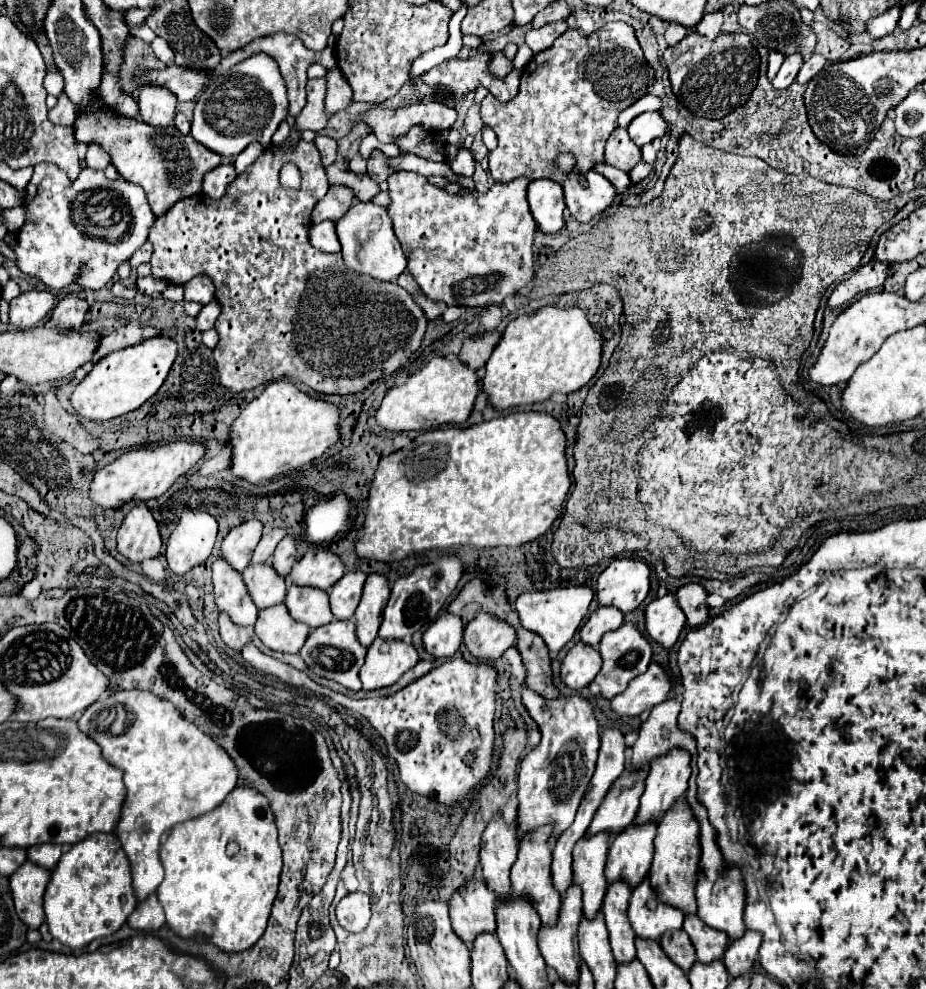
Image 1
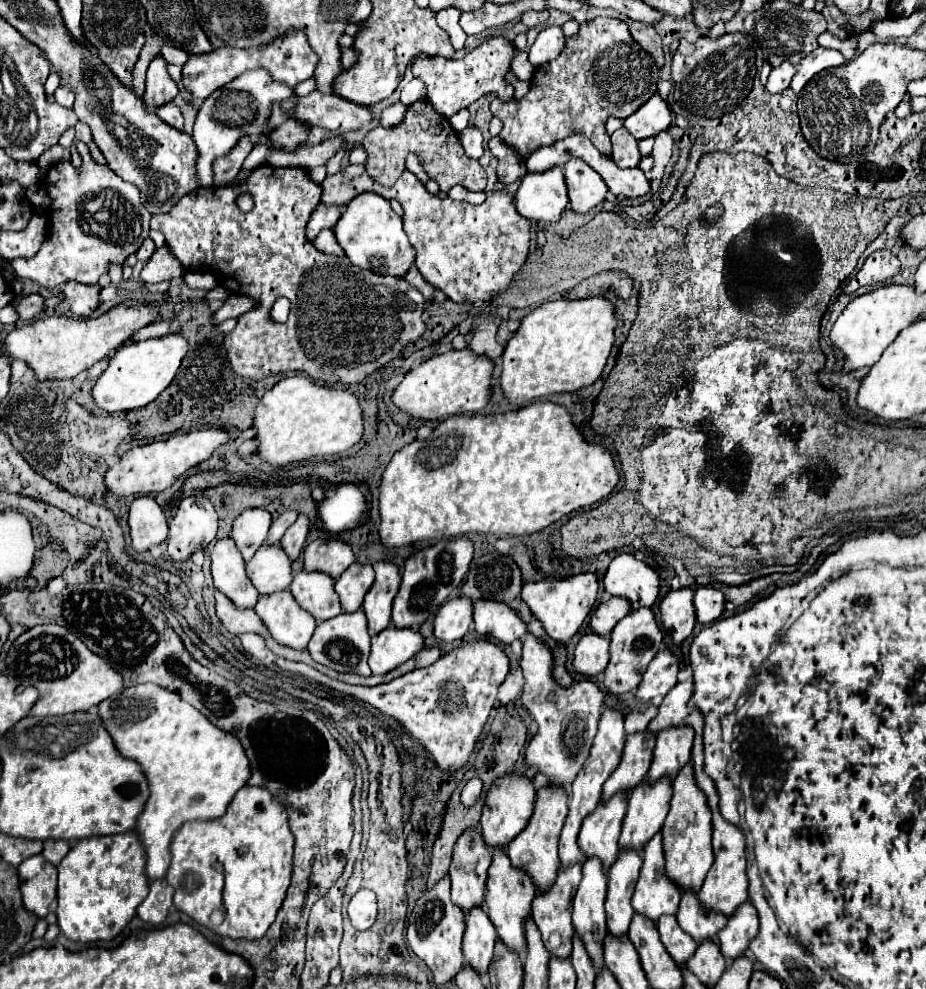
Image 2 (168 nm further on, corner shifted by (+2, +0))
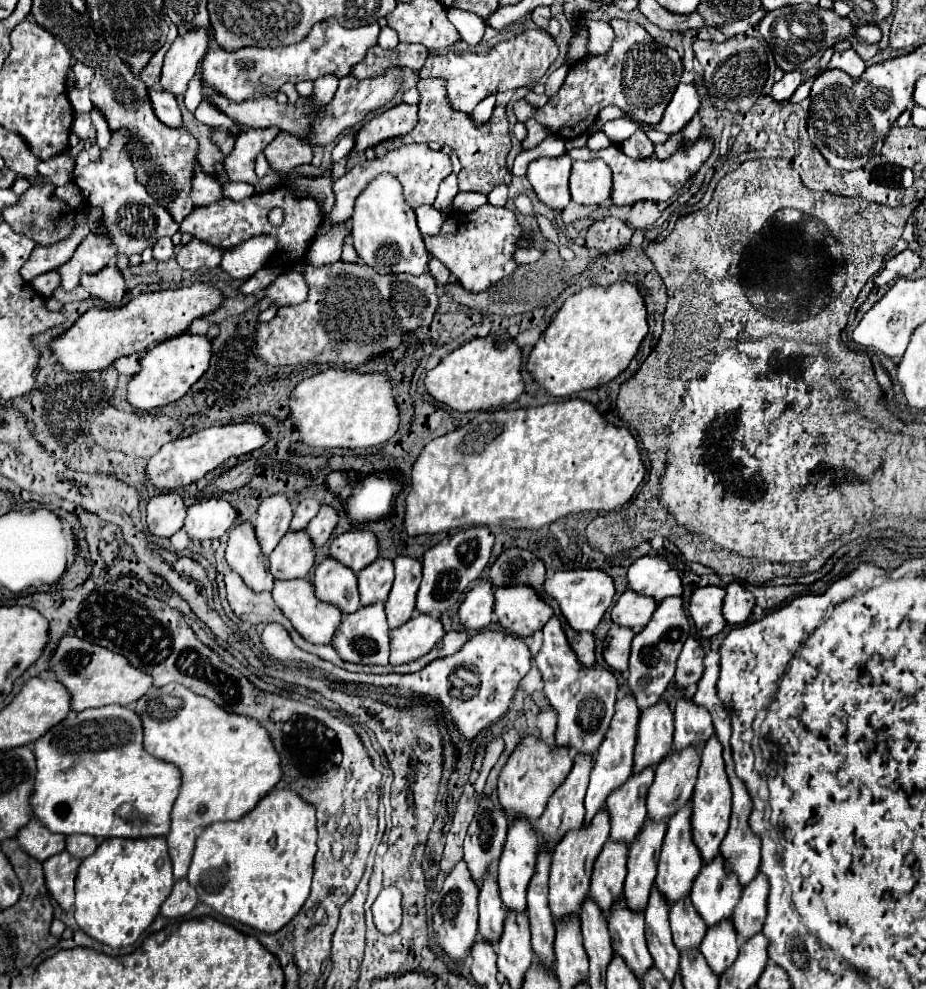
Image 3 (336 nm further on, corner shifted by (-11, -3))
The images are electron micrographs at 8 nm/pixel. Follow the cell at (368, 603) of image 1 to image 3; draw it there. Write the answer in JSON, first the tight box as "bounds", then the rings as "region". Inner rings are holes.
{"bounds":[386,555,422,629],"region":[[[398,555],[394,559],[394,567],[396,567],[396,579],[390,597],[386,601],[386,617],[390,629],[400,627],[414,615],[416,593],[422,579],[422,563],[414,557]]]}

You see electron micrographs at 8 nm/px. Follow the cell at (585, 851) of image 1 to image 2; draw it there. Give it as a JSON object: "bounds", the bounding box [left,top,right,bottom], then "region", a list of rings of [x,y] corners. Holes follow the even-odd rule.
{"bounds":[579,794,627,872],"region":[[[625,794],[613,796],[609,802],[599,804],[591,816],[585,818],[579,832],[579,848],[587,858],[601,858],[605,872],[617,860],[617,838],[627,810]]]}

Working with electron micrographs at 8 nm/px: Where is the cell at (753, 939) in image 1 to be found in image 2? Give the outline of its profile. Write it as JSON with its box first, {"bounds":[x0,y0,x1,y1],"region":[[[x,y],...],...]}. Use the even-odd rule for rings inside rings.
{"bounds":[717,902,759,960],"region":[[[751,902],[741,904],[737,914],[729,918],[725,930],[721,930],[721,934],[717,936],[721,954],[727,960],[735,960],[743,956],[749,948],[749,942],[757,936],[757,930],[759,930],[757,910],[753,908]]]}

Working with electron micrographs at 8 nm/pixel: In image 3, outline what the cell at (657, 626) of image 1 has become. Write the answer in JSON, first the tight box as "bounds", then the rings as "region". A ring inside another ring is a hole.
{"bounds":[690,587,726,637],"region":[[[700,587],[694,591],[690,599],[690,615],[696,623],[700,637],[712,637],[726,627],[726,619],[722,617],[722,601],[724,587]]]}

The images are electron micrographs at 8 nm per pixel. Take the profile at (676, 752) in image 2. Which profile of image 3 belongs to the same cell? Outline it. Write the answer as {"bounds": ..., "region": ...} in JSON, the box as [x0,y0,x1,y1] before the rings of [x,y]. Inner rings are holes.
{"bounds":[674,699,714,749],"region":[[[678,699],[674,711],[674,749],[684,749],[688,745],[706,743],[714,733],[712,717],[700,705],[694,705],[692,699]]]}

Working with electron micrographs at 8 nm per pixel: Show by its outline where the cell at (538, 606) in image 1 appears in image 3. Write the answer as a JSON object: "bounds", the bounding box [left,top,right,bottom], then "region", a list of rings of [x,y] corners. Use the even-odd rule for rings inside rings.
{"bounds":[544,569,614,631],"region":[[[566,569],[566,571],[556,571],[552,577],[546,579],[544,589],[548,595],[552,595],[566,621],[570,623],[572,629],[576,631],[594,631],[594,627],[600,623],[602,615],[612,603],[614,597],[614,581],[608,573],[600,569]]]}

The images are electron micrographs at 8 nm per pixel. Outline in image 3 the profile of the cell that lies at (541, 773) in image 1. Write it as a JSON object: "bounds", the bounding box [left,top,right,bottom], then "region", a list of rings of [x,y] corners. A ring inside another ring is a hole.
{"bounds":[536,617,618,755],"region":[[[552,617],[544,625],[542,633],[544,633],[544,645],[536,655],[536,665],[542,673],[546,697],[558,713],[556,743],[576,749],[576,753],[594,755],[614,715],[614,703],[618,691],[616,677],[612,671],[604,669],[602,665],[594,665],[592,669],[582,669],[582,663],[578,661],[574,649],[570,649],[570,643],[566,641],[566,633],[556,617]]]}

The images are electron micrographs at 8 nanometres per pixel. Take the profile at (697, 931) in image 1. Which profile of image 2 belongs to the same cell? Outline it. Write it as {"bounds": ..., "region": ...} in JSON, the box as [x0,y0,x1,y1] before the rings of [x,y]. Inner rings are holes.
{"bounds":[677,892,727,944],"region":[[[685,892],[677,910],[677,922],[697,944],[701,944],[715,938],[725,928],[727,918],[719,912],[705,912],[697,896]]]}

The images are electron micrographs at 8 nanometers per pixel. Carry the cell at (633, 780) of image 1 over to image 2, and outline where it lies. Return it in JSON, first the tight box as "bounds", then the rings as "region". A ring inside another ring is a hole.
{"bounds":[601,730,655,802],"region":[[[647,730],[627,736],[621,764],[603,784],[601,802],[607,802],[611,796],[619,792],[631,792],[645,780],[653,758],[653,748],[655,748],[655,736],[647,734]]]}

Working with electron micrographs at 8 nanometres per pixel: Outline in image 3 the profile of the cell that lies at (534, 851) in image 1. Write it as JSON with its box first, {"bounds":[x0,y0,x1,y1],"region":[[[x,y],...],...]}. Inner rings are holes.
{"bounds":[534,755,592,849],"region":[[[576,755],[570,775],[550,797],[550,801],[546,805],[546,813],[542,813],[542,817],[538,821],[534,821],[534,829],[540,833],[542,845],[546,845],[548,849],[554,849],[554,845],[564,837],[566,831],[578,829],[584,823],[584,813],[586,813],[584,811],[584,795],[586,795],[586,789],[588,789],[590,769],[592,769],[592,757],[578,757]]]}

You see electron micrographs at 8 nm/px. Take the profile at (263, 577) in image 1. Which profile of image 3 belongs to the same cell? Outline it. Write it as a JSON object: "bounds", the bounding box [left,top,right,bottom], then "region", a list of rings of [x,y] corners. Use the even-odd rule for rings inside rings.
{"bounds":[270,531,314,579],"region":[[[288,531],[270,555],[274,579],[306,577],[314,565],[314,543],[306,531]]]}

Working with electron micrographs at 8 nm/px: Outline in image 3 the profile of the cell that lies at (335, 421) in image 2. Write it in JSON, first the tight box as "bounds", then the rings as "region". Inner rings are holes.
{"bounds":[290,369,400,449],"region":[[[326,369],[316,373],[298,383],[292,391],[290,409],[300,441],[312,447],[366,449],[388,441],[400,425],[392,379],[378,371],[360,373],[358,369]]]}

